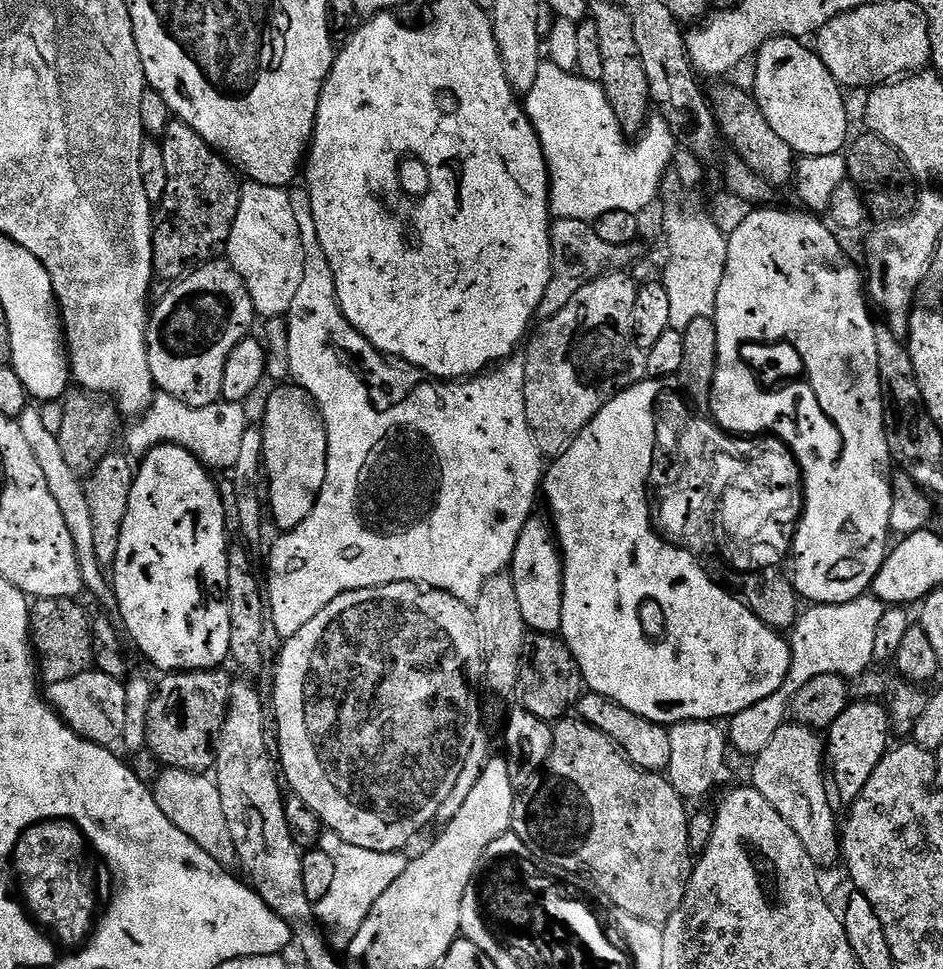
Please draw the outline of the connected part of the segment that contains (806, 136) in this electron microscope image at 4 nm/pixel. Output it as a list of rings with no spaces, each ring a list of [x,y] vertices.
[[[774,36],[760,47],[760,51],[754,57],[756,101],[762,114],[766,114],[766,122],[770,122],[774,134],[778,134],[778,138],[782,138],[782,142],[786,142],[786,146],[790,146],[793,153],[800,156],[843,153],[850,140],[848,108],[844,105],[845,93],[830,74],[830,70],[826,70],[826,66],[820,61],[820,57],[816,55],[815,51],[809,45],[807,48],[804,44],[807,43],[790,36]]]

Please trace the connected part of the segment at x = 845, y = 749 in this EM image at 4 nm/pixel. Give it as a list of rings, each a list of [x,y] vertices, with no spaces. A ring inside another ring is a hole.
[[[874,700],[849,703],[848,708],[838,714],[838,722],[834,722],[826,730],[826,764],[830,769],[830,780],[834,785],[835,795],[839,799],[841,796],[845,805],[852,805],[858,794],[862,794],[866,782],[870,782],[870,774],[874,774],[878,762],[882,762],[882,758],[889,752],[888,736],[892,735],[887,707]]]

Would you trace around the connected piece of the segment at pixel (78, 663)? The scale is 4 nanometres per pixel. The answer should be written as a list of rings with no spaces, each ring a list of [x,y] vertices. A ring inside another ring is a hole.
[[[71,597],[40,599],[29,607],[29,637],[38,655],[38,672],[45,685],[66,682],[78,674],[89,672],[95,665],[91,617]]]

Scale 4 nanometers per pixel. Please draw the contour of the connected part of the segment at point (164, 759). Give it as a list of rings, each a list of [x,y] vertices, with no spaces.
[[[206,668],[202,672],[174,672],[159,677],[152,693],[150,712],[146,714],[146,748],[164,768],[187,772],[207,773],[216,767],[216,743],[226,720],[228,699],[233,677],[220,668]]]

